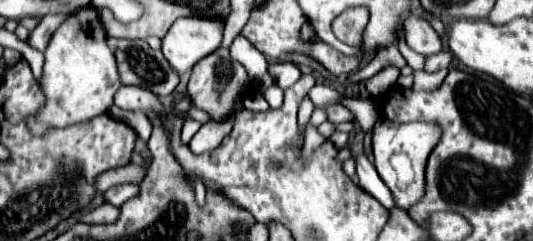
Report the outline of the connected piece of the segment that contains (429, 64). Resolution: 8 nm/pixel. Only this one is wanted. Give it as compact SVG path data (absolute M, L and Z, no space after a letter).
M442 50L442 52L426 58L426 72L438 72L438 70L448 68L450 62L452 62L452 58L454 58L454 56L452 56L452 52L448 52L448 50Z

